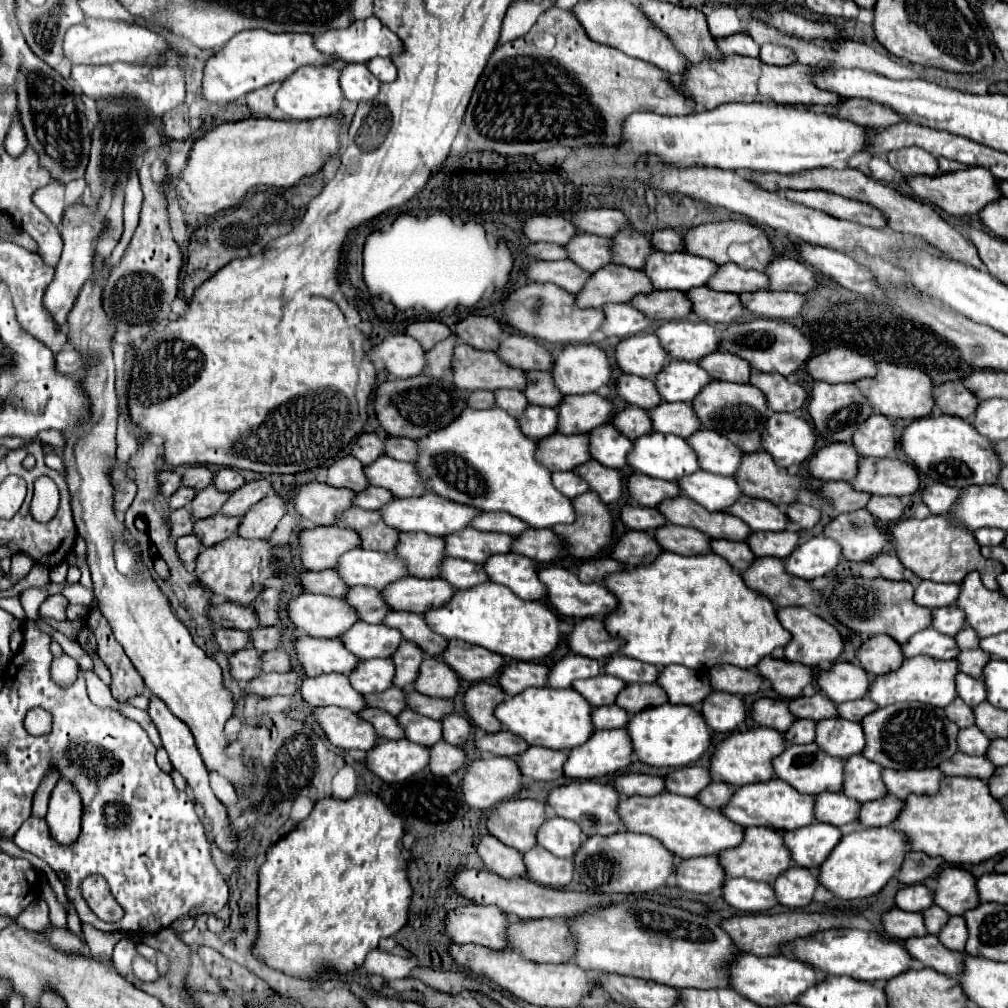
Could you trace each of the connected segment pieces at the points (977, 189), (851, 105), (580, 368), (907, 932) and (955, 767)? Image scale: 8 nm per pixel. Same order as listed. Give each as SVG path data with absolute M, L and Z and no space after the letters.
M968 167L964 171L954 171L954 173L942 173L942 175L914 175L906 177L906 185L912 189L914 197L934 203L948 215L974 215L978 213L986 203L996 201L1000 197L1000 191L996 187L996 177L988 173L982 167Z
M842 99L834 107L826 107L828 113L838 119L846 119L864 127L888 127L892 123L904 121L896 111L882 107L880 103L870 103L868 99Z
M588 343L588 345L568 345L554 361L554 381L556 387L560 387L560 391L564 395L582 395L582 393L596 393L600 387L612 383L612 363L606 355L604 349Z
M898 907L888 911L884 917L884 929L890 937L894 939L910 939L910 937L924 937L928 935L926 925L924 925L924 915L922 913L908 913Z
M958 751L952 759L948 759L948 763L940 763L940 769L944 771L944 775L978 777L978 779L988 781L994 775L996 765L986 757L970 757Z

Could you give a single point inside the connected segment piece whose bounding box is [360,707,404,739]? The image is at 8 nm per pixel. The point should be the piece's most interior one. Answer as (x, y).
(387, 726)

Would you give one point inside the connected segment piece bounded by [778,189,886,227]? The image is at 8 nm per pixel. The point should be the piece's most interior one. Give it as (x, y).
(834, 205)

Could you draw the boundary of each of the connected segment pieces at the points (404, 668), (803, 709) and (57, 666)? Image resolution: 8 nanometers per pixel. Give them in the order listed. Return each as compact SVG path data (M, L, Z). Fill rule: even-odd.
M410 641L400 643L396 655L392 657L392 661L396 663L396 687L412 687L418 671L420 671L420 663L424 661L424 651Z
M820 693L812 695L812 697L796 697L796 699L788 701L788 707L796 717L806 717L812 721L820 721L820 719L828 719L828 717L840 717L836 703L822 697Z
M66 653L56 657L52 663L52 679L56 679L56 683L60 685L68 685L76 677L76 671L78 671L76 659L72 659Z

